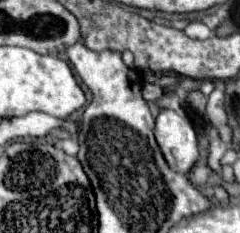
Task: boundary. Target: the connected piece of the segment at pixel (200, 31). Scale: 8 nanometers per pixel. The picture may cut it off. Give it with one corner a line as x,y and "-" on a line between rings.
192,21
192,23
186,25
184,33
186,33
188,37
192,37
192,39
208,39
212,31
210,31
204,23
200,23
200,21

